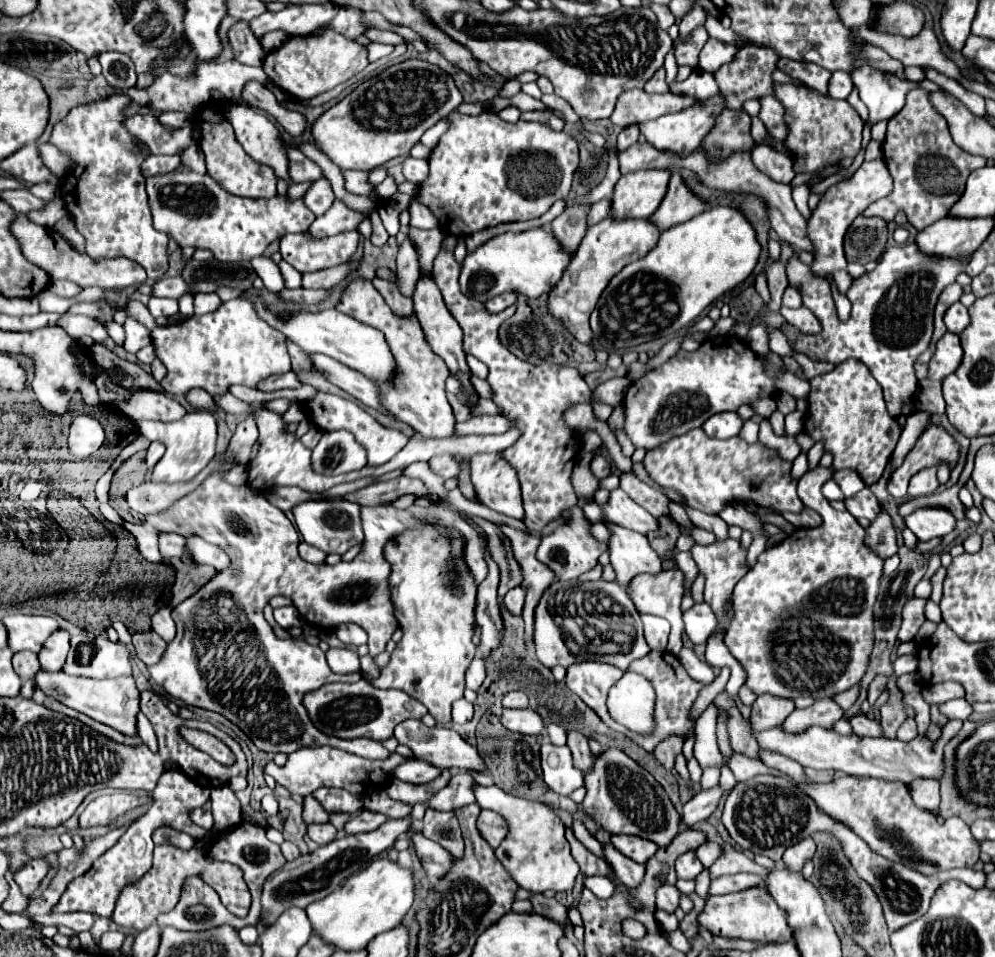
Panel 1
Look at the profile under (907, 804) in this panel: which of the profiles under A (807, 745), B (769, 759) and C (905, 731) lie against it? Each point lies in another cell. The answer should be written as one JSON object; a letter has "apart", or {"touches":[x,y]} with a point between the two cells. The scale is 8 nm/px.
{"A":{"touches":[876,778]},"B":{"touches":[805,783]},"C":"apart"}

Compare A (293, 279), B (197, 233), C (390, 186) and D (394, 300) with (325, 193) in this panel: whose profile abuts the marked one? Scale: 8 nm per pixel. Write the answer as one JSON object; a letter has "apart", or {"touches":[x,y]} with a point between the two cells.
{"A":"apart","B":{"touches":[307,206]},"C":"apart","D":"apart"}

